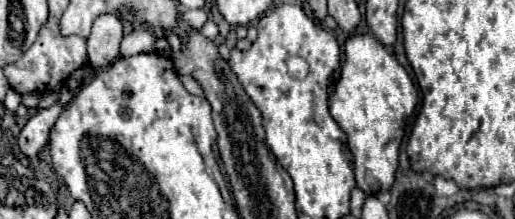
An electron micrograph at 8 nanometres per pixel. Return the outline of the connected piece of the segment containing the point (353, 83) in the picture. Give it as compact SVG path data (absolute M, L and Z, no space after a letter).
M351 36L345 42L345 64L331 96L329 112L347 134L347 146L355 158L355 180L365 194L393 188L399 146L415 106L417 90L395 56L373 36Z

